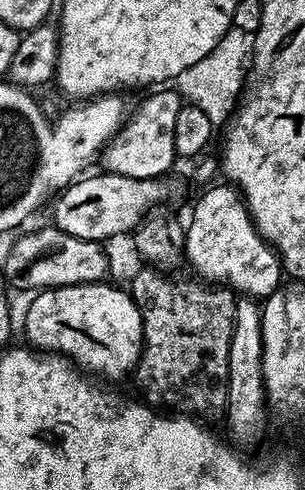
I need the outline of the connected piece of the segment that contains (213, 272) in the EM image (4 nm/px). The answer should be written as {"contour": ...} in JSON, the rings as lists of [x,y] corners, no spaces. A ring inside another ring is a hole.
{"contour":[[[228,183],[223,184],[208,187],[213,189],[206,190],[197,199],[192,218],[186,221],[184,251],[187,264],[192,264],[205,282],[257,299],[269,297],[282,284],[279,256],[268,240],[256,230],[239,189]]]}

